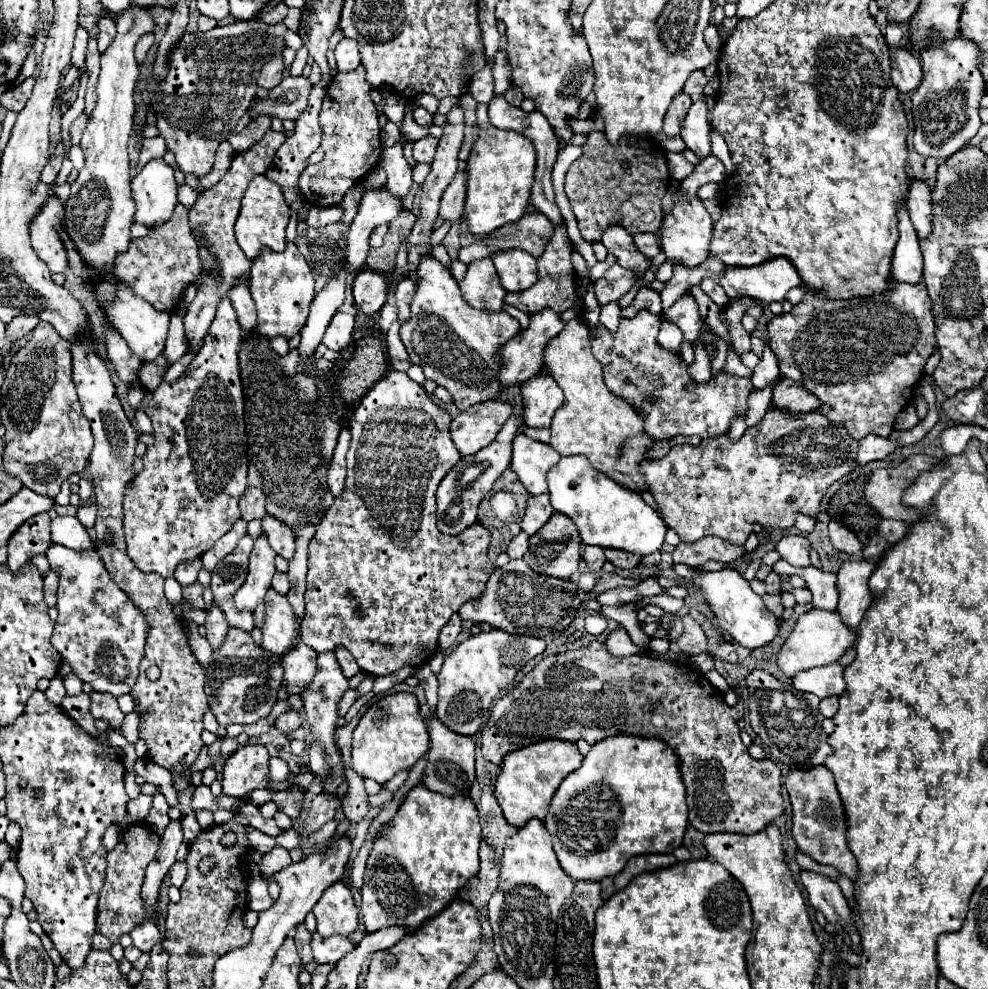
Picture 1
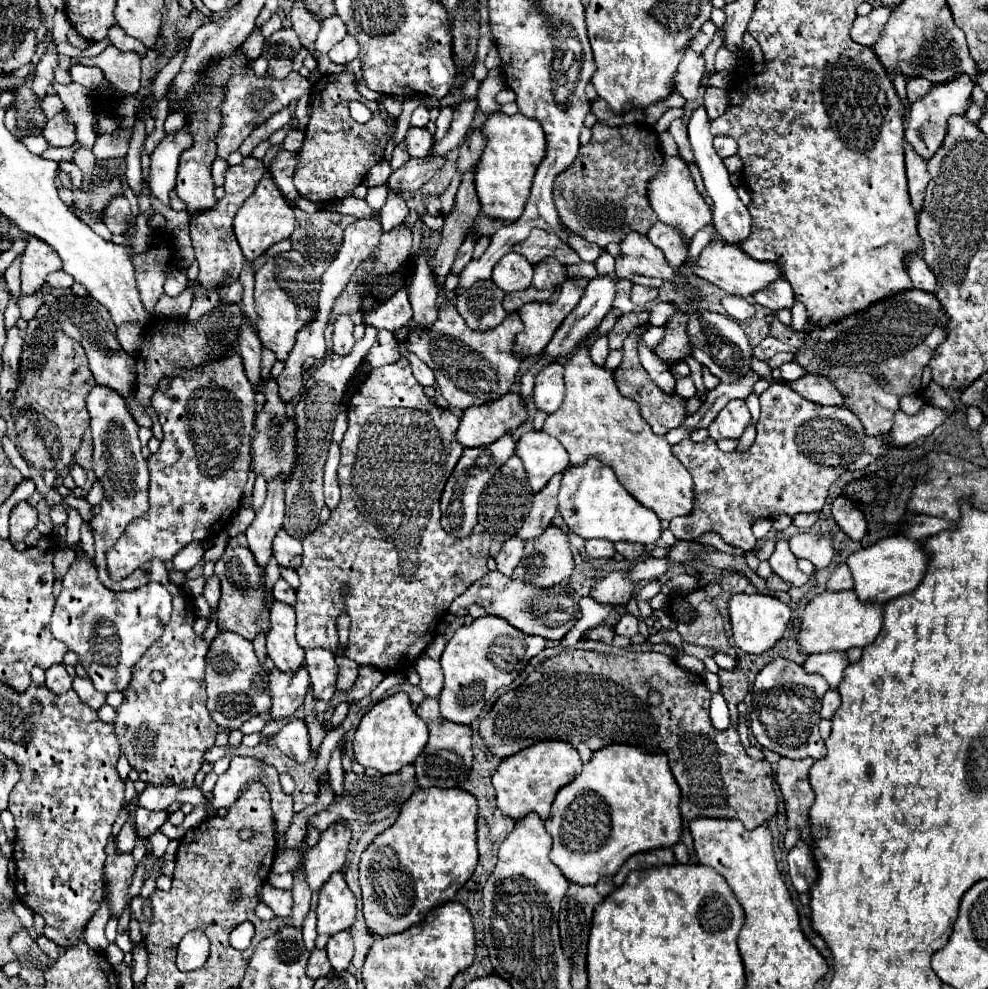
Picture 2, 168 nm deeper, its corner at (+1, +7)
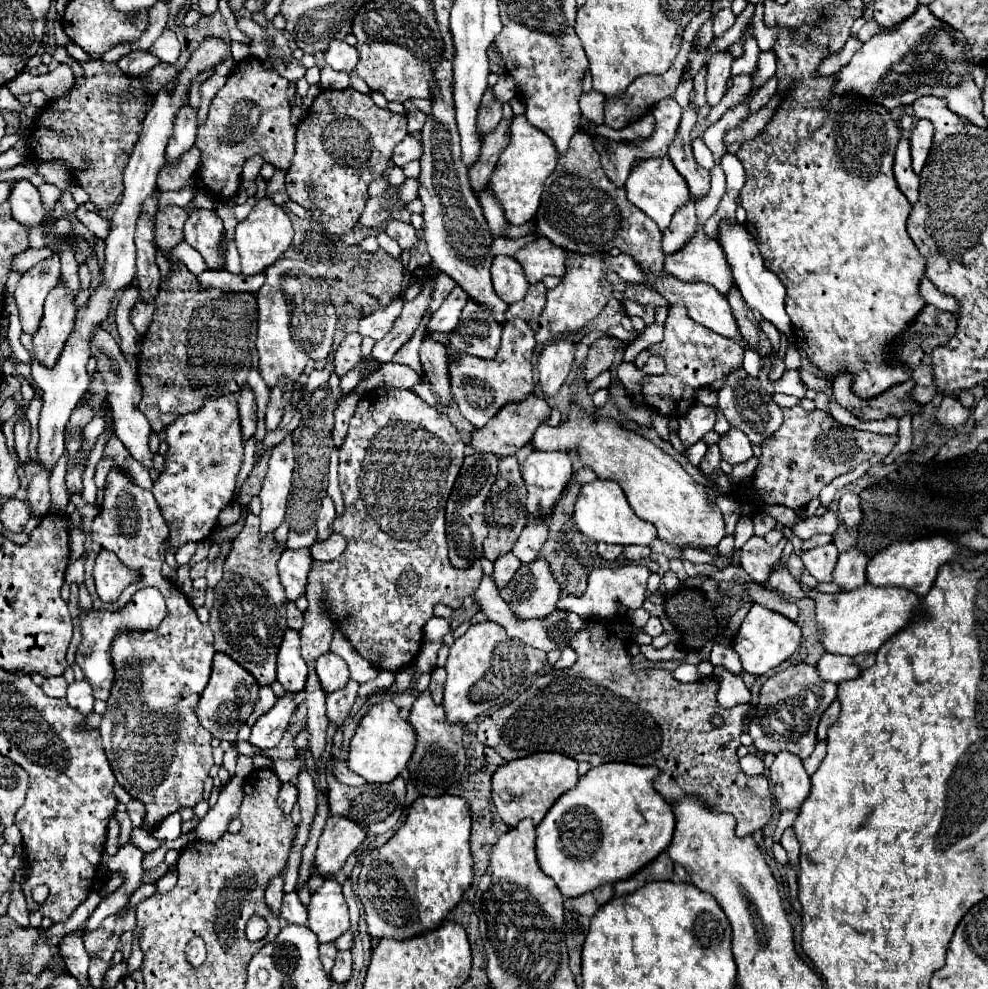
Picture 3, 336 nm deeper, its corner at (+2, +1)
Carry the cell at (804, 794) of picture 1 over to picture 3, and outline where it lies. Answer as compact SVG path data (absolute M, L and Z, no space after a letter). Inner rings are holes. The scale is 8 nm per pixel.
M781 752L775 756L769 770L779 810L799 810L811 790L811 780L803 768L803 760L799 760L795 754Z

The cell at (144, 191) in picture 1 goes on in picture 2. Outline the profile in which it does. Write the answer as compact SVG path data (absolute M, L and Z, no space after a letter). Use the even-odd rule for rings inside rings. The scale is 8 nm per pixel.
M182 128L178 132L166 134L150 154L150 190L164 204L170 204L168 194L176 182L180 154L190 146L192 134L188 132L188 128Z

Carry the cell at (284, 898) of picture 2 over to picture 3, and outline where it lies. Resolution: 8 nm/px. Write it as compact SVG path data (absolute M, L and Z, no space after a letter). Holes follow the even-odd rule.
M287 892L283 896L281 918L287 920L289 924L307 924L307 908L299 902L297 892Z

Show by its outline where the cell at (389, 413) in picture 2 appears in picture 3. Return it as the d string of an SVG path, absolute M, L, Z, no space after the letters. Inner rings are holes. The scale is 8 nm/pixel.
M379 386L375 390L371 390L369 394L365 394L359 400L359 406L355 410L355 416L351 418L349 424L349 432L347 438L341 446L341 456L339 456L339 486L343 492L343 502L345 502L345 512L341 516L335 518L333 524L333 532L341 534L347 540L347 548L345 552L331 560L331 562L321 562L321 560L313 560L313 566L309 570L309 578L307 578L307 610L303 612L303 630L299 630L301 636L301 656L305 662L313 662L315 658L319 658L321 654L329 652L331 640L333 640L333 632L339 630L349 644L373 666L377 666L379 670L403 670L409 664L413 664L413 660L417 658L421 646L423 646L423 626L425 622L433 616L433 608L435 604L447 604L451 608L461 608L463 600L467 596L471 596L475 592L475 588L479 586L481 578L483 578L483 570L481 570L481 560L475 560L471 568L467 570L455 570L455 566L451 566L451 560L447 556L447 542L445 542L445 502L449 498L449 492L453 488L453 482L461 470L463 458L465 458L465 444L461 440L459 430L451 424L451 420L441 414L437 408L425 404L413 390L403 390L403 388L393 388L393 386Z

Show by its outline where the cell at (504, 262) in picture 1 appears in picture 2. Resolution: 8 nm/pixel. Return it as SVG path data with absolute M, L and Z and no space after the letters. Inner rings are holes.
M508 252L494 266L492 280L506 294L526 290L532 284L532 266L528 264L528 260L524 260L524 256Z

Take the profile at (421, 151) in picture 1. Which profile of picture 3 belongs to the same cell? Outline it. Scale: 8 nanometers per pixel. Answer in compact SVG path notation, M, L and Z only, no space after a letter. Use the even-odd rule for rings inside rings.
M407 134L403 138L403 142L399 142L393 150L393 162L397 166L405 166L411 160L419 160L419 154L423 154L421 142L417 138L413 138L411 134Z

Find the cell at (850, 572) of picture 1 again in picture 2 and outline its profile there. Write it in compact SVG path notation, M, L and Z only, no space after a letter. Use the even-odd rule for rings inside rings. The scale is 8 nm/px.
M898 534L898 536L886 536L878 540L876 544L854 552L848 558L848 566L852 570L854 590L860 596L860 600L884 604L892 598L912 592L922 582L926 574L926 566L928 566L928 556L920 540L912 540Z

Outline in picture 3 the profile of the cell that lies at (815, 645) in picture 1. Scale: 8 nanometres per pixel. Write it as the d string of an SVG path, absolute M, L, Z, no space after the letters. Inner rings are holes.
M863 584L851 592L837 594L809 594L815 600L817 608L817 628L821 634L821 644L831 654L857 656L867 652L877 652L879 646L889 640L895 632L907 626L913 610L921 606L919 596L909 594L901 588L875 588L871 584Z

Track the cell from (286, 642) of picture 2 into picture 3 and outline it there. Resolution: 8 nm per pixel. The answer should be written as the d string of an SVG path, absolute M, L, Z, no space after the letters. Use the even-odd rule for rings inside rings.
M287 628L277 654L277 680L287 692L301 692L307 680L307 664L299 652L299 632Z

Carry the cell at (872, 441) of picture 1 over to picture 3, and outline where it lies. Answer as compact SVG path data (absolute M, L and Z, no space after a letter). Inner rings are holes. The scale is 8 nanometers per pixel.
M945 396L941 406L935 412L935 424L943 426L943 428L957 428L969 418L969 414L971 414L969 408L963 408L957 398Z

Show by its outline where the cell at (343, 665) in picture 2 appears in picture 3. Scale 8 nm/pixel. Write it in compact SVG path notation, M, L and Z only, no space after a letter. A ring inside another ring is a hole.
M349 680L345 688L327 694L327 716L329 720L333 720L335 724L343 724L343 720L347 718L355 698L357 698L357 688L359 684L355 680Z

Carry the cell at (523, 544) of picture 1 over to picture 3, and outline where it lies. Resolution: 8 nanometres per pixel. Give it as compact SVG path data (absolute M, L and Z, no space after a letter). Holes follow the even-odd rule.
M507 552L507 554L499 556L493 564L495 564L493 578L495 578L495 584L497 584L499 588L507 586L507 584L511 582L511 578L515 576L515 572L519 570L519 566L521 566L519 558L515 558L515 554L513 554L513 552Z

